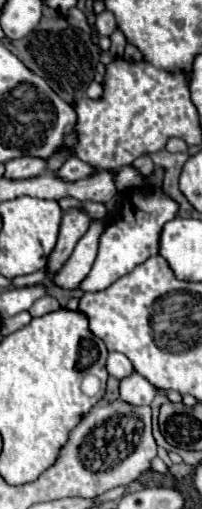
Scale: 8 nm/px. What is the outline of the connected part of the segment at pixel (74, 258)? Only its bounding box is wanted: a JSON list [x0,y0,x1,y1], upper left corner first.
[52,221,106,291]

